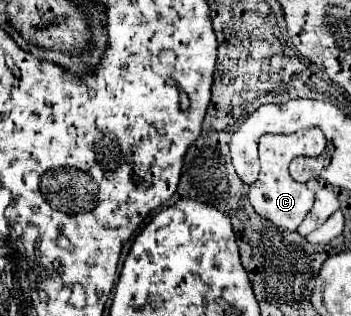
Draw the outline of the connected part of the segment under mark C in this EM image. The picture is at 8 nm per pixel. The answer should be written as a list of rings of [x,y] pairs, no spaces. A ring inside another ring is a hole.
[[[316,127],[296,131],[290,135],[262,135],[260,139],[260,175],[258,181],[252,183],[248,189],[248,201],[262,219],[274,223],[284,231],[296,231],[302,219],[306,217],[306,213],[310,211],[310,207],[314,205],[314,193],[304,183],[296,183],[288,175],[290,161],[294,157],[314,153],[314,145],[316,145],[316,153],[318,149],[324,151],[326,147],[326,139],[322,131]]]

